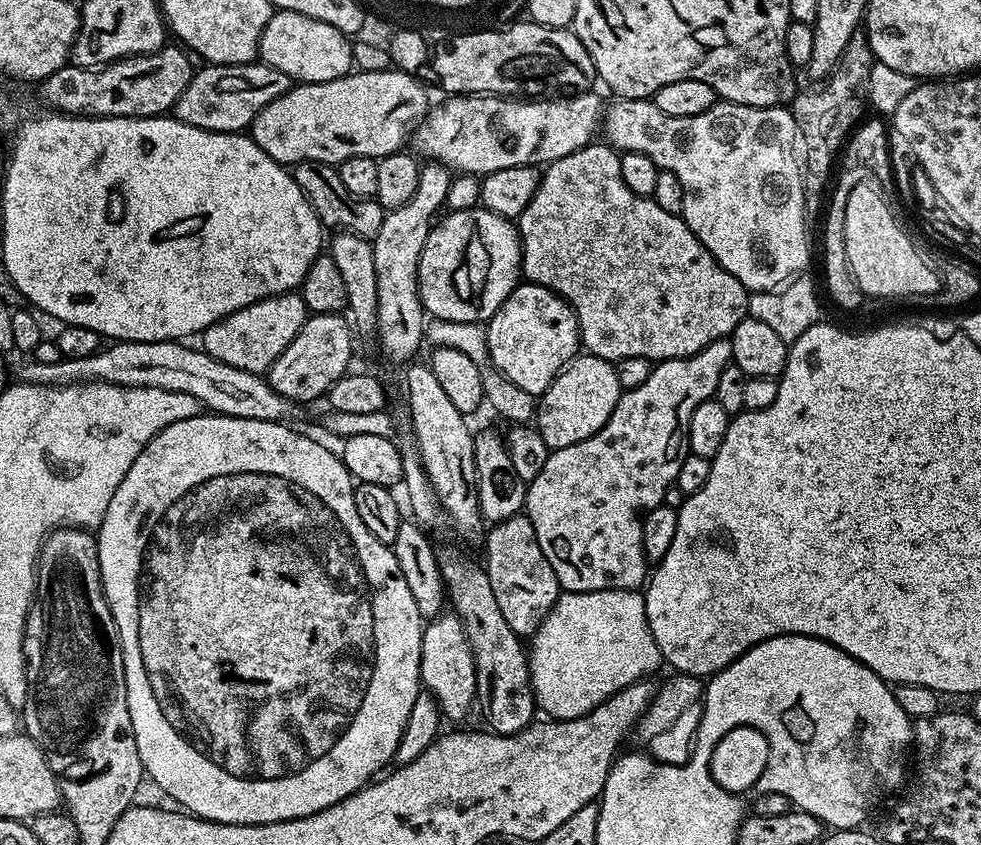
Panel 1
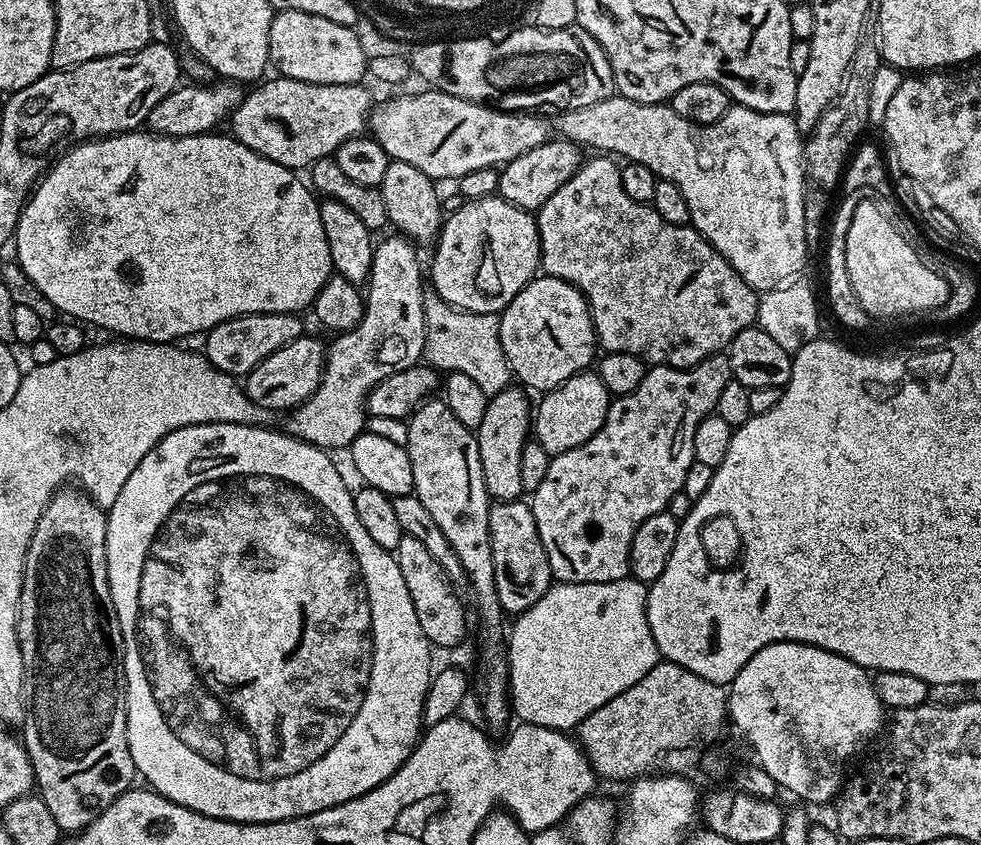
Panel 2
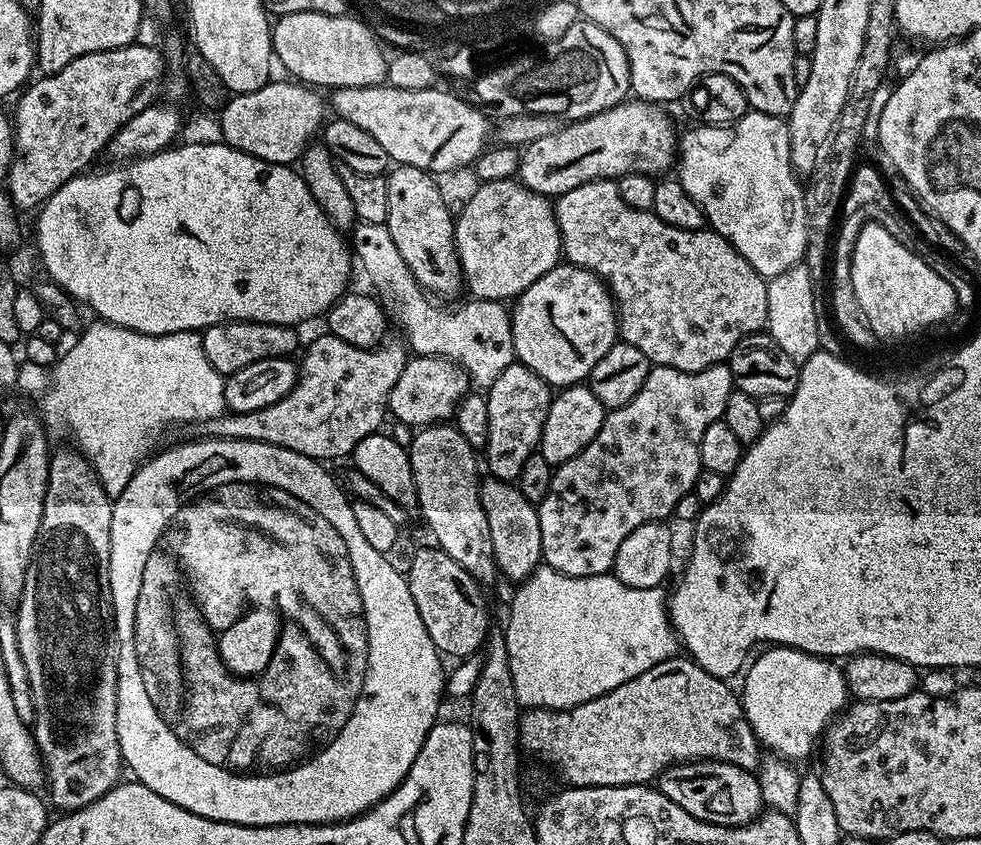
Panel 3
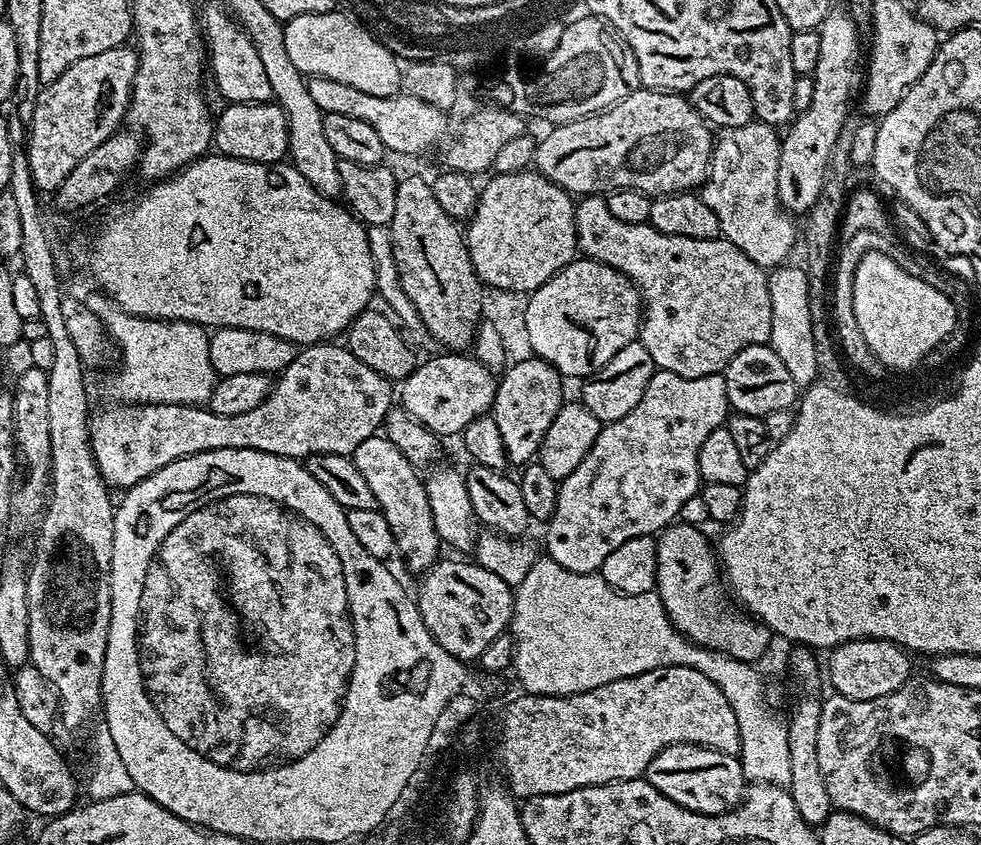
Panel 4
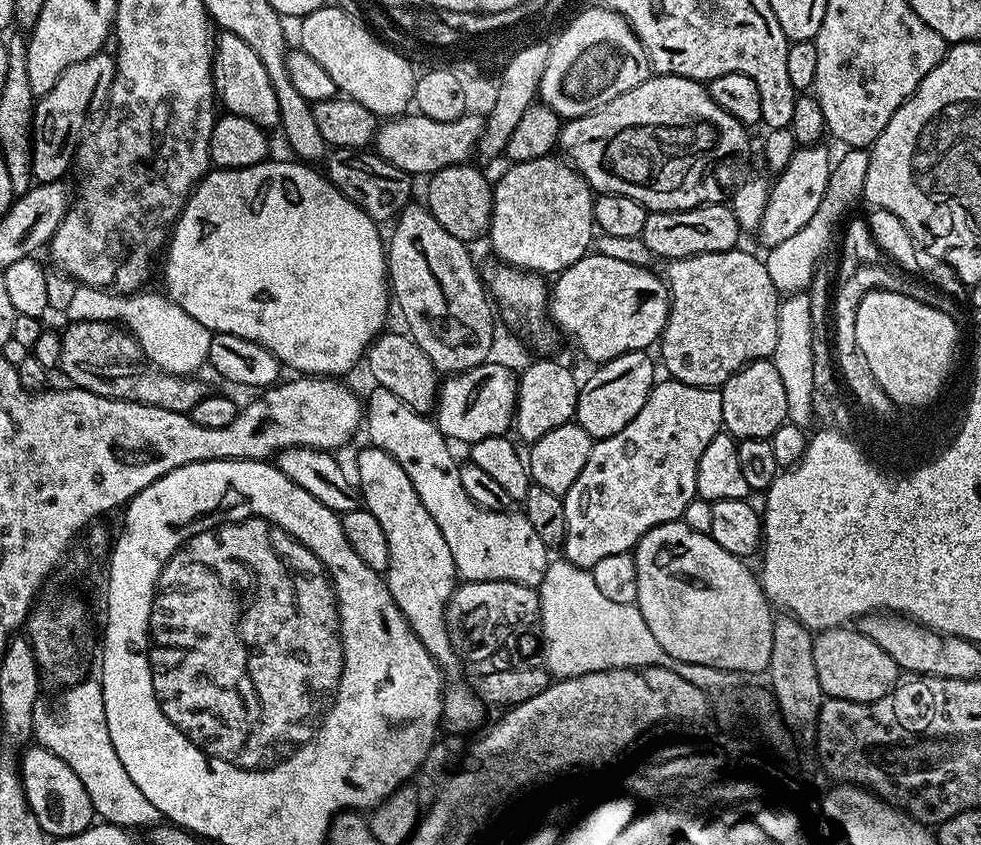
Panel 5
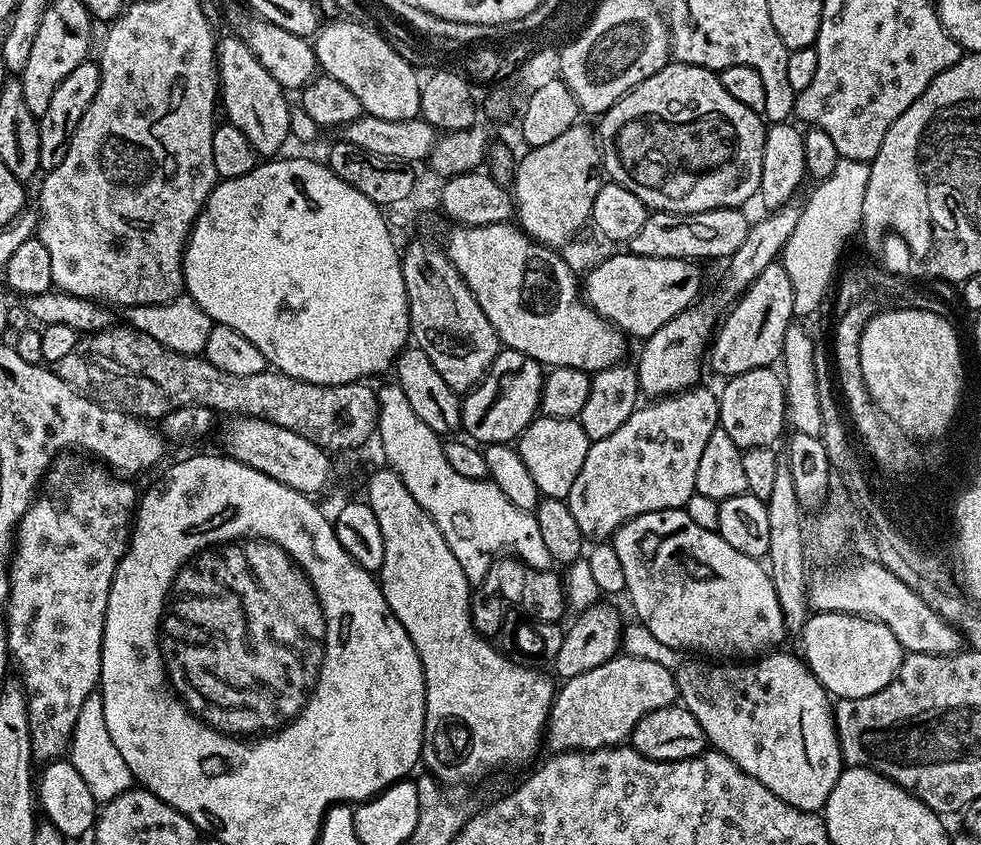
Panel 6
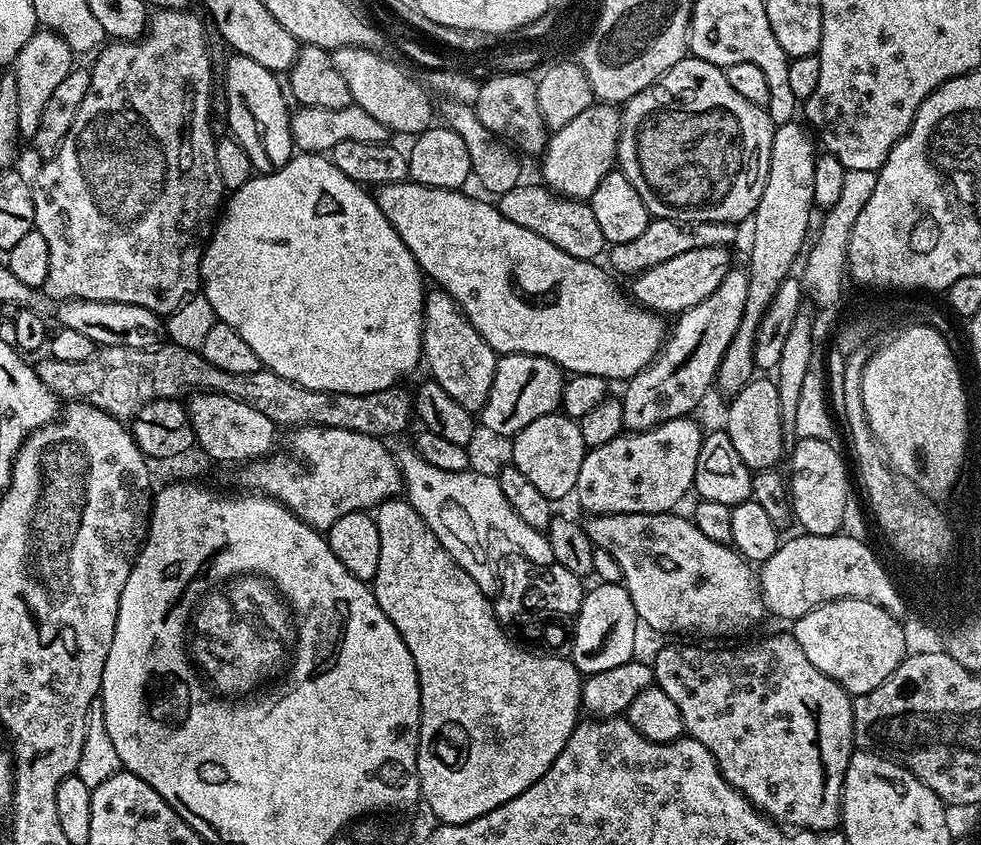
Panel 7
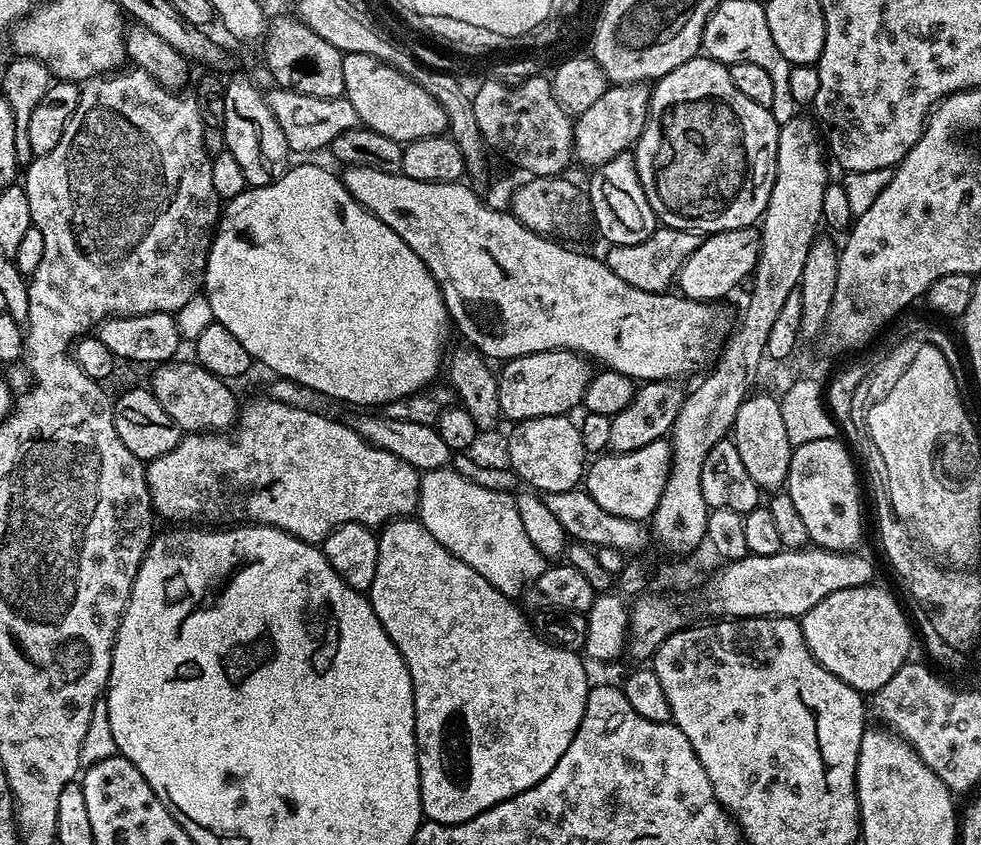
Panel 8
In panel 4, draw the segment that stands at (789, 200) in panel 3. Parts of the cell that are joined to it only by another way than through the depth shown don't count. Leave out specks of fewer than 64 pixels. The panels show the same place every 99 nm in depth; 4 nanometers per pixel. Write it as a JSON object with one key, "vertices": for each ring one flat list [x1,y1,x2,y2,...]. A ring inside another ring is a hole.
{"vertices":[[753,119,751,124,735,129,734,135,721,135,724,137,715,141,712,150,710,175,698,192,706,206,718,214,720,236,765,270,785,263,792,243,798,240,797,225,792,225,793,217,784,211,778,198,781,137,776,132,773,125]]}

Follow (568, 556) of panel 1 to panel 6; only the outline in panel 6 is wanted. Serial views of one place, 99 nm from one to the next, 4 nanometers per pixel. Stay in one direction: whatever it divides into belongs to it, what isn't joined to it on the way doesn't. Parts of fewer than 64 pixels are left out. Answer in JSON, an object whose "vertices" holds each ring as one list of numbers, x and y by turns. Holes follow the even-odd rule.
{"vertices":[[704,387,653,399,637,407,614,434,589,443,586,462,582,462,567,499,584,537,608,538,635,516,685,507,696,491,702,450,720,423,717,393]]}

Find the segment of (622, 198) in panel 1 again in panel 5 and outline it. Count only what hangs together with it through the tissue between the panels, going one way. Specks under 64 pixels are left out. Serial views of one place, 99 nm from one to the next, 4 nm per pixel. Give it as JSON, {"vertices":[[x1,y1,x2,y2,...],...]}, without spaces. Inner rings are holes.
{"vertices":[[739,247,725,252,694,254,681,260,669,260,663,279,668,286,670,303,668,321,658,341,659,363,669,377,690,386,719,389,732,375,752,360,769,359,778,346,778,312,781,293,776,291,774,282,766,270,763,259,758,255,740,252]]}

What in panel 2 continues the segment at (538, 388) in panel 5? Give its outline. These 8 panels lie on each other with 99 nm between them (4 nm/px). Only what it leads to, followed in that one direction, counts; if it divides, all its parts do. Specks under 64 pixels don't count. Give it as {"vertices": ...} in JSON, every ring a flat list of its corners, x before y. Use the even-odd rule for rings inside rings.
{"vertices":[[520,386,502,389,499,394,489,399,486,414,482,417,482,426,474,430,478,442,478,458,482,458,482,478,486,482,486,490,493,501,519,500,525,495,522,486,522,450,529,442,534,419,534,408,531,403,528,405,527,395,529,396,529,393]]}

